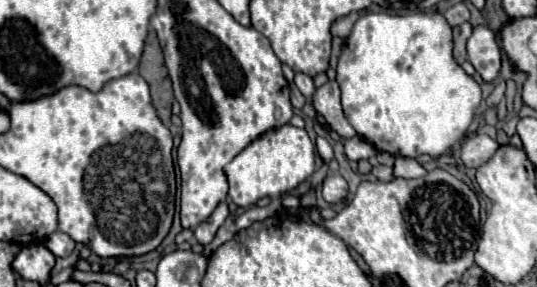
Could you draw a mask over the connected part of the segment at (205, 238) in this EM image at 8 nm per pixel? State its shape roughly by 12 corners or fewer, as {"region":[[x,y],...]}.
{"region":[[227,203],[199,223],[195,239],[201,245],[213,241],[217,229],[229,215]]}

